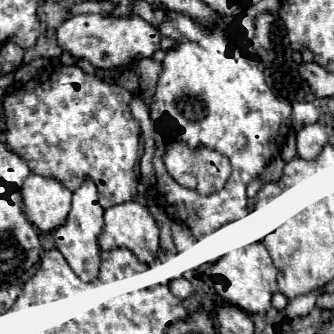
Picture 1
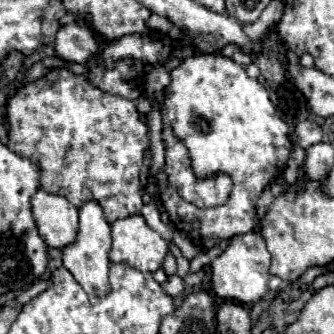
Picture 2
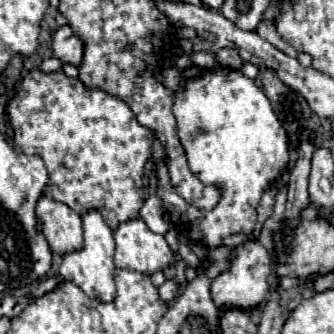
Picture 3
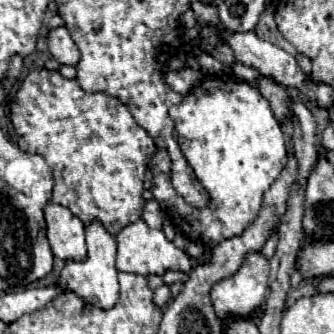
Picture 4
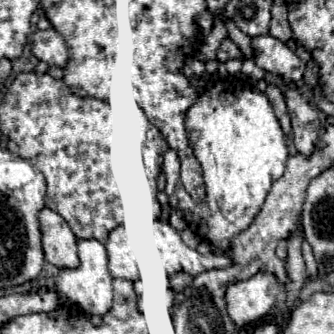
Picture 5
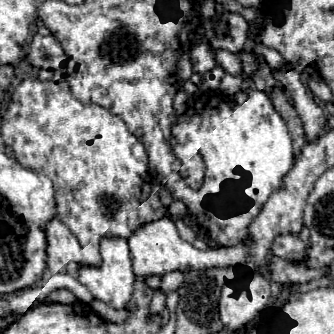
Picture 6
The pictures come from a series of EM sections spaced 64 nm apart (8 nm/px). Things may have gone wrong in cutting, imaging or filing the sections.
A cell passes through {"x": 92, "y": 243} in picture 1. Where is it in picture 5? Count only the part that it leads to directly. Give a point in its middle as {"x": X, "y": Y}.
{"x": 90, "y": 287}

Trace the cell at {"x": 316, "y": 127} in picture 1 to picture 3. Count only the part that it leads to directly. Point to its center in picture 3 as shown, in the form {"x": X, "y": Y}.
{"x": 323, "y": 193}

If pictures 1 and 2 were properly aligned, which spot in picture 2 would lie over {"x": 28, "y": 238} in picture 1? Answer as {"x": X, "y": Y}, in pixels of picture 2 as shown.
{"x": 33, "y": 249}

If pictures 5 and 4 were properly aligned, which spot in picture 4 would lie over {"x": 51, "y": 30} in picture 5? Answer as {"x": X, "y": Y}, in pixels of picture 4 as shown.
{"x": 61, "y": 28}

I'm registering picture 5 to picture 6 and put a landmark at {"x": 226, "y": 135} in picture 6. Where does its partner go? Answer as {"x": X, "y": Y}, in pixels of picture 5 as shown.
{"x": 224, "y": 141}

